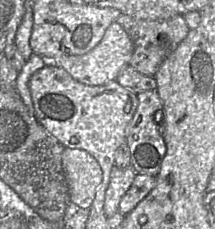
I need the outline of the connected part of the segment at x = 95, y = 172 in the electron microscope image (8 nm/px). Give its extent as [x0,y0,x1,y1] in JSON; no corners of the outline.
[62,148,103,208]

